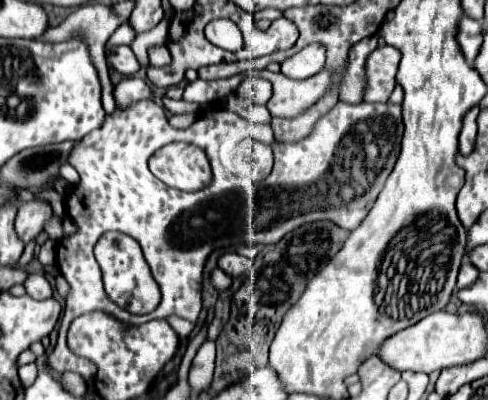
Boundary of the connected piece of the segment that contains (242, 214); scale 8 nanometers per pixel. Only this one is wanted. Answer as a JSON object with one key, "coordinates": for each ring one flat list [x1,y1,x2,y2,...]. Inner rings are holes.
{"coordinates":[[141,100,133,104,129,110,115,110,113,116,107,116,103,126,99,130,93,130,87,134,79,146,71,152,69,164,79,172,81,180,73,188,73,192,67,198,67,214,77,226,77,232,57,242,57,266,71,284,71,296,67,298,65,314,59,328,59,340,55,350,47,356,49,366,57,372,79,372,87,382,95,376,95,364,87,358,79,358,77,354,71,354,67,346,67,330,71,322,77,316,83,316,87,312,105,312,117,318,119,322,127,326,141,326,155,318,167,318,171,314,177,314,193,324,197,324,201,308,203,308,203,272,205,262,209,254,217,248,225,248,229,244,277,244,287,232,307,224,307,222,319,222,329,220,339,224,339,228,355,230,361,220,371,210,373,202,377,200,387,176,391,174,395,160,399,156,401,148,401,136,403,136,403,122,401,122,401,106,399,104,345,104,337,102,329,114,325,114,317,124,311,136,307,136,301,142,295,144,275,144,271,126,267,124,253,124,241,118,235,112,229,110,215,110,209,116,201,116,195,120,189,128,179,130,173,128,165,116,165,108,155,104,153,100],[241,138,253,138,257,142,273,146,275,154,275,166,273,172,257,186,255,196,243,196,235,190,231,192,229,186,205,186,197,192,183,192,177,188,169,188,163,182,157,182,157,178,149,172,149,158,159,150,161,146,167,146,171,142,195,142,201,150,205,150,211,170,213,170,213,156,217,156,217,150,225,142,241,142],[117,230,131,238,135,238,143,250,143,256,151,268,151,274,161,290,161,302,157,310,145,316,133,316,121,308,113,308,113,302,109,300,105,288,103,288,103,274,101,268,93,256,95,242,101,238,101,234]]}

